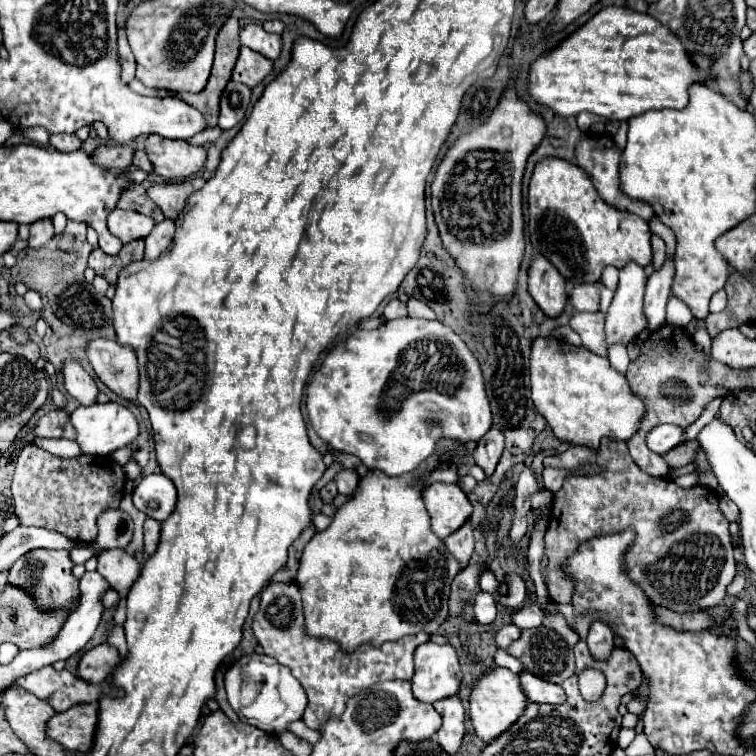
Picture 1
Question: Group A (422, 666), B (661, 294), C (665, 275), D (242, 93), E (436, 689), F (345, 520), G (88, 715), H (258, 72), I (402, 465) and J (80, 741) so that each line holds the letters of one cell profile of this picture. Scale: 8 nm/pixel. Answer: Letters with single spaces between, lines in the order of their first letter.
A E
B C
D
F
G J
H
I

